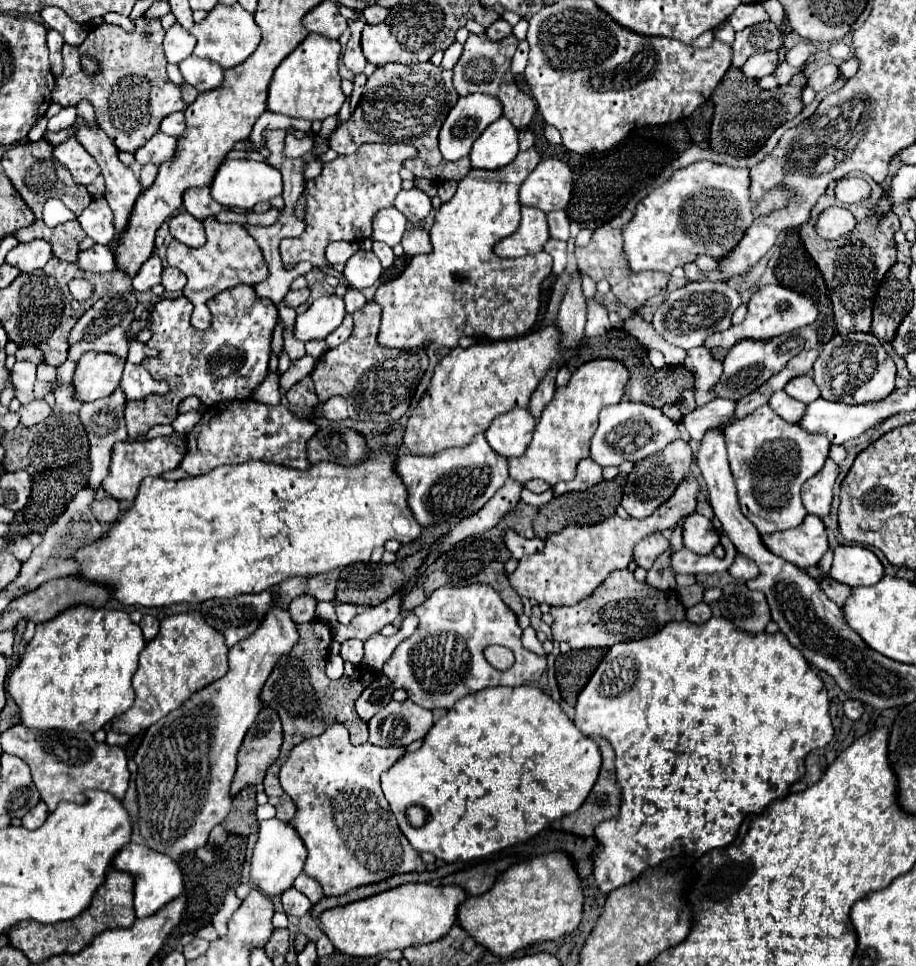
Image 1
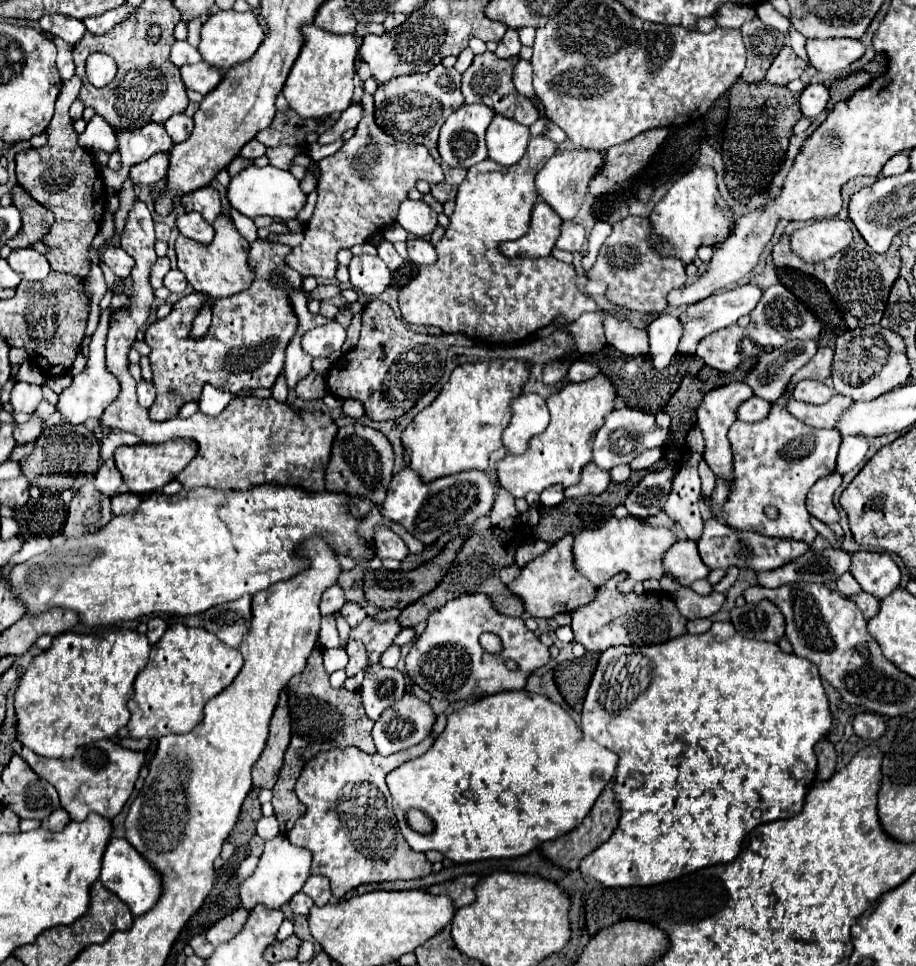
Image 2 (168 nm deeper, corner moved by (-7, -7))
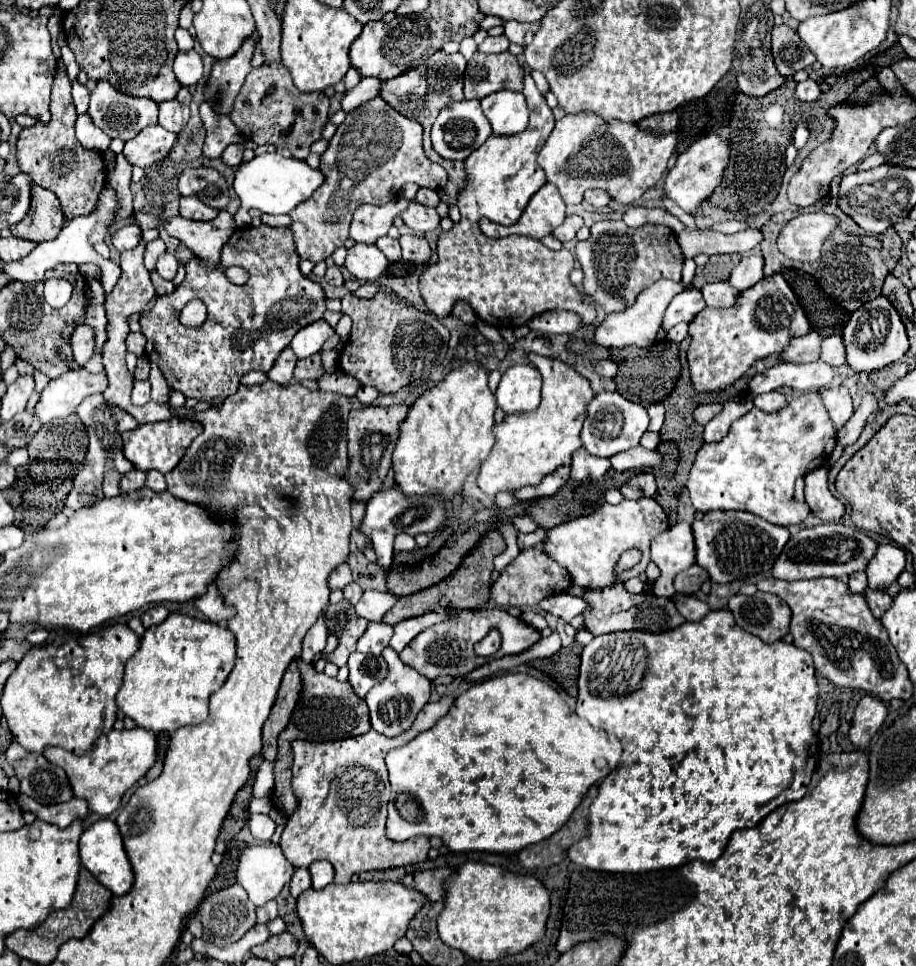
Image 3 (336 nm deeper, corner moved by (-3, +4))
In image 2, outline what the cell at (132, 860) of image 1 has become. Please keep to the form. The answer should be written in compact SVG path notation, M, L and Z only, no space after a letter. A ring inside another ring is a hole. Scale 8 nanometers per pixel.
M110 838L108 846L104 850L104 858L102 858L100 882L110 892L114 892L120 900L124 900L134 916L148 912L156 904L156 900L160 898L160 892L162 892L160 890L160 876L156 874L154 866L148 864L148 860L144 860L132 848L132 844L128 844L128 840L124 840L124 838Z

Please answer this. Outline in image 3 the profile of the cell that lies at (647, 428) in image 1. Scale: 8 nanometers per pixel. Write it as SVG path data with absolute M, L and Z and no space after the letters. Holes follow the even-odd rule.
M598 393L588 405L588 417L582 427L582 445L596 457L612 457L620 451L638 445L642 433L648 429L648 413L642 405L624 399L620 393Z

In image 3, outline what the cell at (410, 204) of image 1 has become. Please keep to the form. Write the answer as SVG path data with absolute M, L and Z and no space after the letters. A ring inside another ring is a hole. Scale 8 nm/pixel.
M410 201L408 209L402 211L402 221L416 233L416 235L424 235L426 231L432 231L438 227L440 223L440 215L436 213L434 207L426 207L418 201Z

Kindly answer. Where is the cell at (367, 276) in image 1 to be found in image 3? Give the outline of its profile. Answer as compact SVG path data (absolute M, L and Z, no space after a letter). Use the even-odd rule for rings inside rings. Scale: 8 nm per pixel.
M356 243L352 249L348 249L346 265L344 265L358 281L376 281L388 267L388 259L376 245Z

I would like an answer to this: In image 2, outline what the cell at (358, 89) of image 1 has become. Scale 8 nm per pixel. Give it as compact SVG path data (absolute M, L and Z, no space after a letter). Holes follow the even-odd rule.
M364 96L364 118L356 126L356 134L342 144L342 148L318 162L318 202L304 226L304 240L292 248L286 264L302 276L316 276L332 280L338 268L337 254L342 248L364 244L372 234L384 230L398 216L398 206L416 186L418 180L442 184L444 174L434 162L428 148L414 142L392 140L374 120L374 100Z

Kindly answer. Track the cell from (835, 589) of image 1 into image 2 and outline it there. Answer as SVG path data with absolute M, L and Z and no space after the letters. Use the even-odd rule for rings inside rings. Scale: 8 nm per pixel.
M862 592L862 594L854 596L852 600L854 600L854 602L858 604L858 608L864 612L864 618L866 618L866 620L870 620L872 616L876 616L876 612L880 610L880 600L876 600L872 594Z

